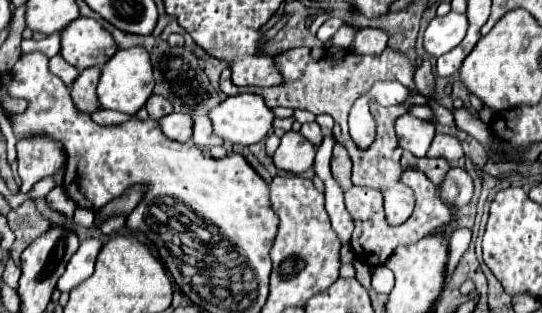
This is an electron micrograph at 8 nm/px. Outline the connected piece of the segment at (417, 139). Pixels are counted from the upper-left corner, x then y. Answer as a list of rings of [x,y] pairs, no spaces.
[[[404,114],[396,120],[396,134],[402,150],[408,150],[416,158],[422,158],[426,156],[428,146],[434,138],[434,124],[418,120],[412,114]]]

